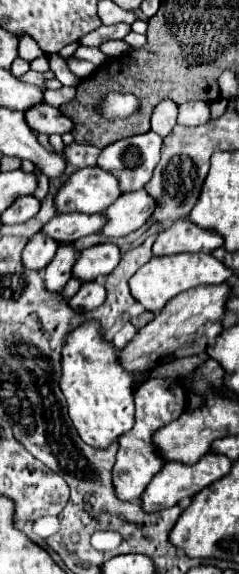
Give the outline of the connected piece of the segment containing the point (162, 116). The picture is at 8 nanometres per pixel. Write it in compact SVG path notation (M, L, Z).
M165 99L161 101L155 111L153 111L153 117L151 117L151 129L165 137L167 133L171 133L171 129L175 127L175 117L177 117L177 103Z

